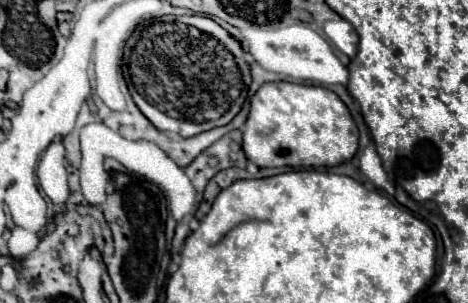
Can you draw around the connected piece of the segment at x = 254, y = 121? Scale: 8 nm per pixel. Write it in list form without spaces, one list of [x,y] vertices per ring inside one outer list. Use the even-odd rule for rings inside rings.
[[[267,82],[251,100],[249,118],[243,128],[245,156],[259,168],[291,166],[291,168],[323,168],[351,160],[359,148],[359,130],[339,96],[323,86],[307,86],[293,82]]]

